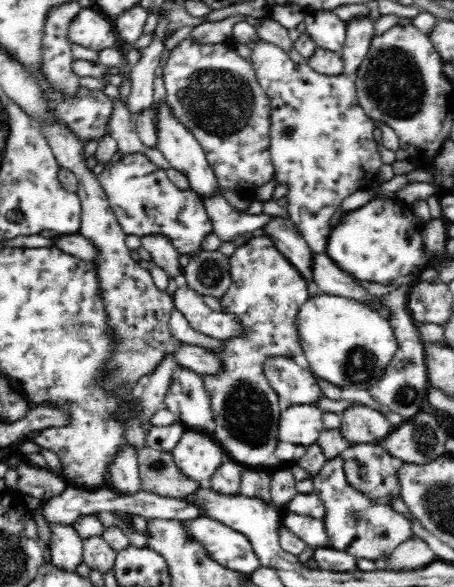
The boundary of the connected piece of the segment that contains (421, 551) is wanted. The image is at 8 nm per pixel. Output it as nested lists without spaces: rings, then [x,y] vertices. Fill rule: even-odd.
[[[413,534],[413,538],[403,540],[401,544],[397,545],[397,548],[393,549],[386,569],[394,571],[424,567],[436,560],[436,556],[425,540]]]

